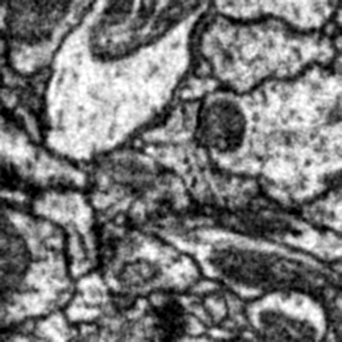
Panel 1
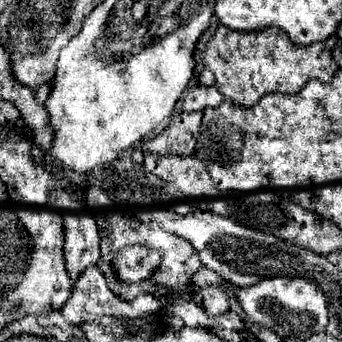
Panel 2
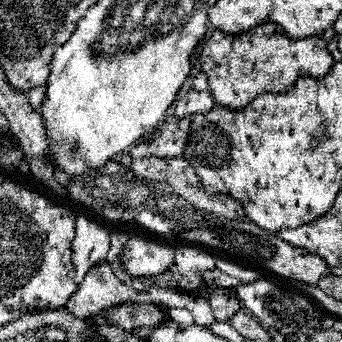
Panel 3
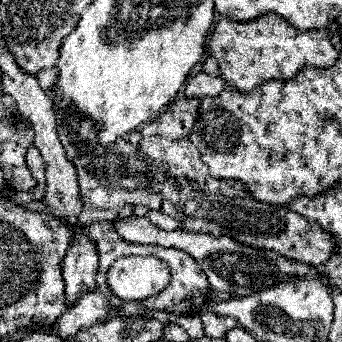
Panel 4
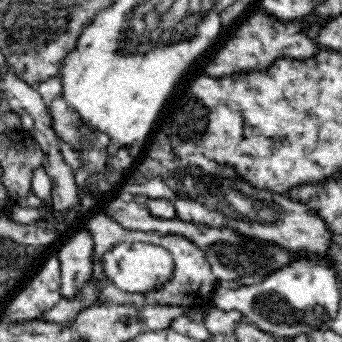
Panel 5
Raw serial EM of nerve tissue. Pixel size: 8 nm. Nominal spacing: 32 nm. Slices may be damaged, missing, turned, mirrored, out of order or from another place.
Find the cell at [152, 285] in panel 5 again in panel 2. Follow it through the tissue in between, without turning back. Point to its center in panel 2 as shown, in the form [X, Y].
[135, 264]

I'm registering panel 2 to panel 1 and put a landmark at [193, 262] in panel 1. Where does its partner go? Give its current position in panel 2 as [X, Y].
[192, 248]

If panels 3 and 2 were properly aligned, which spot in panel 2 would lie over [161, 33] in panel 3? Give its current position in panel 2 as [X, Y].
[167, 31]

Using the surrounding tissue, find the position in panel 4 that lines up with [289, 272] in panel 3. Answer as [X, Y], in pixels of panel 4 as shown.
[299, 251]

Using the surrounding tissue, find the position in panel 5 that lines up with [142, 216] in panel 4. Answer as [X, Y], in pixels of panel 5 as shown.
[141, 202]

